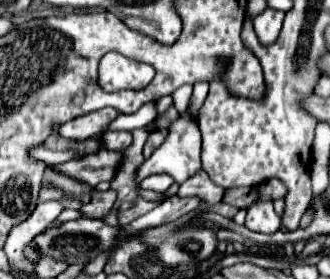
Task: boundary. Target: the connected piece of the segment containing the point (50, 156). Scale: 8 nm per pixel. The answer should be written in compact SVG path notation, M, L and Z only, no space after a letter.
M43 146L32 149L31 155L34 158L45 160L47 164L60 164L71 160L71 158L83 158L85 156L83 152L77 152L77 150L51 151Z

